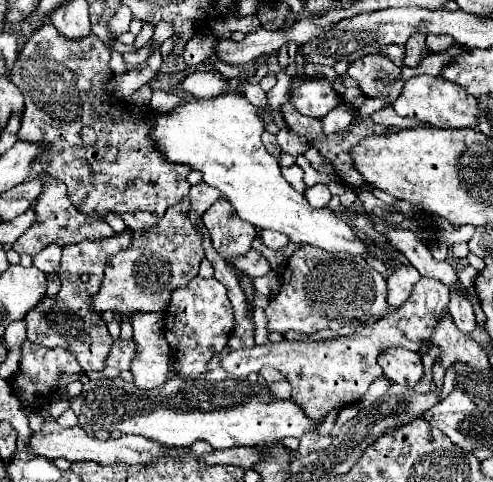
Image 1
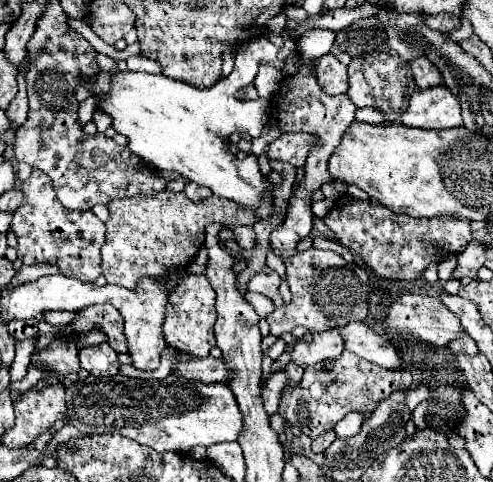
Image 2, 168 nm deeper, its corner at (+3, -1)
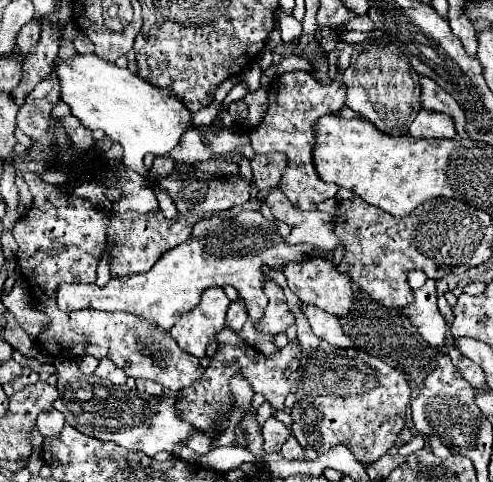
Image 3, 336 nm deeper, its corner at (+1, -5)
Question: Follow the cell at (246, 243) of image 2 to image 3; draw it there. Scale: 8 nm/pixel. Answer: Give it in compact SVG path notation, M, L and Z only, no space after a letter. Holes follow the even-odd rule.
M263 266L262 272L285 291L287 305L297 323L297 339L303 345L301 365L297 369L297 401L291 409L291 431L295 439L303 449L317 453L327 451L335 443L349 443L360 463L377 461L395 445L397 433L403 429L411 399L407 375L361 349L339 349L319 341L311 333L309 321L301 311L301 301L289 289L285 275L268 266Z

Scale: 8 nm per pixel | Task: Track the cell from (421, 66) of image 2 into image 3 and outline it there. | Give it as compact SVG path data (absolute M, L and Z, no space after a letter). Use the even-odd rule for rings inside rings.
M421 77L421 103L425 109L451 115L455 119L457 133L461 137L467 137L463 131L463 109L459 109L459 103L445 89L441 89L435 81L427 77Z

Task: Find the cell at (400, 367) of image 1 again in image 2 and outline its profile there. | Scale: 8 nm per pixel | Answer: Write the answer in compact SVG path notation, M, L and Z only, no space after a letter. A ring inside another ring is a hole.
M347 323L343 327L337 327L337 331L341 333L347 351L353 351L365 361L385 369L401 367L401 359L395 347L383 335L369 329L365 323Z

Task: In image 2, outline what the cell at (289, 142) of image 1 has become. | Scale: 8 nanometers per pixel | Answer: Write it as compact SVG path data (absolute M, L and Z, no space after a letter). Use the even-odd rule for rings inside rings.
M283 133L269 145L267 157L269 161L287 161L295 167L303 167L311 147L313 137L309 133Z

